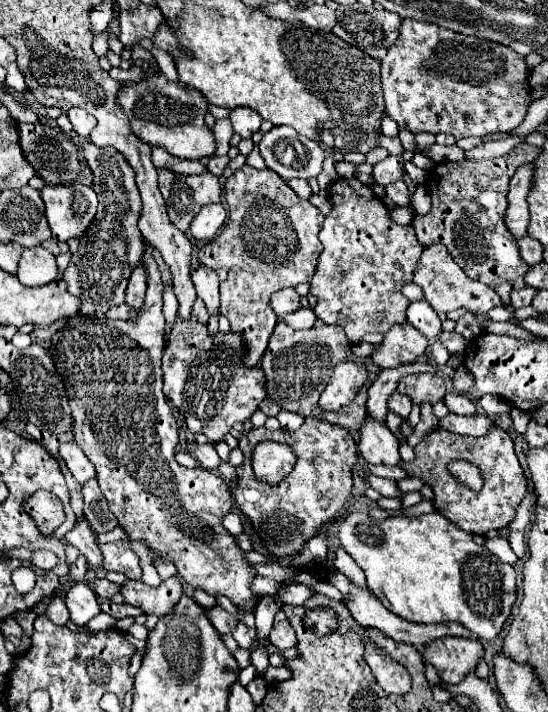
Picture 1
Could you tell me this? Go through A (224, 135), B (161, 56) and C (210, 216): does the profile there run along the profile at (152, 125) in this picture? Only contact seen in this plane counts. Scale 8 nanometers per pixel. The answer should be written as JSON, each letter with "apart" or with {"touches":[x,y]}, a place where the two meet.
{"A":{"touches":[215,140]},"B":{"touches":[169,79]},"C":"apart"}

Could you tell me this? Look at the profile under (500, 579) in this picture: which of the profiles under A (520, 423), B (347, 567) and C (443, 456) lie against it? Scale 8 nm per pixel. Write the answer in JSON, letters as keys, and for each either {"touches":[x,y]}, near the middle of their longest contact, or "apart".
{"A":"apart","B":{"touches":[355,563]},"C":{"touches":[454,523]}}

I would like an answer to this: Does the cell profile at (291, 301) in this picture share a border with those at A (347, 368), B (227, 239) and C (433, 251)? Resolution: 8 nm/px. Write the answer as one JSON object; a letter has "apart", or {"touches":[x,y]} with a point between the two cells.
{"A":"apart","B":{"touches":[270,299]},"C":"apart"}

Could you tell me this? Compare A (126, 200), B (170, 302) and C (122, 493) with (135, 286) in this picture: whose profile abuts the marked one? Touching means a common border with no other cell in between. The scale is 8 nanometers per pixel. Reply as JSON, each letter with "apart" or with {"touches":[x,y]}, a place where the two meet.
{"A":{"touches":[128,281]},"B":"apart","C":{"touches":[146,284]}}

